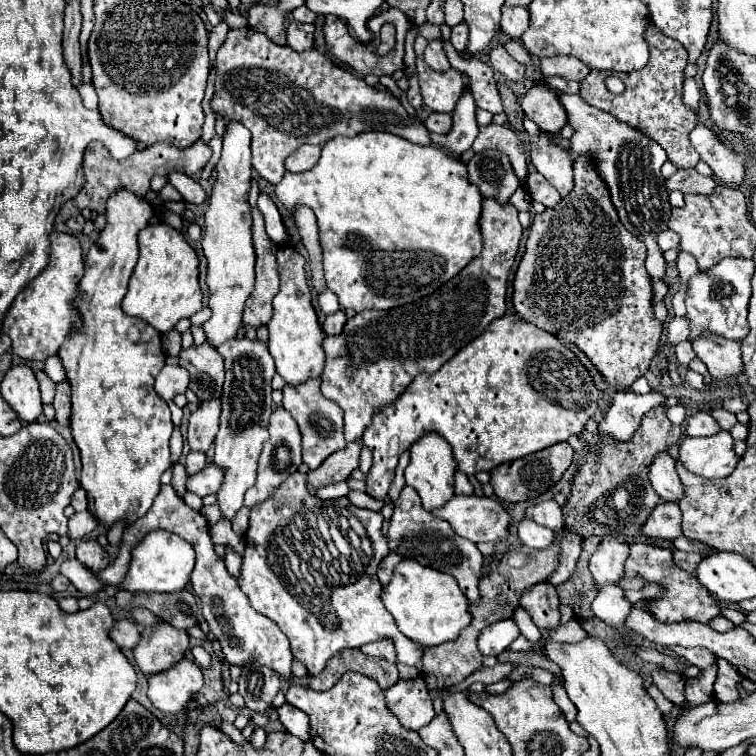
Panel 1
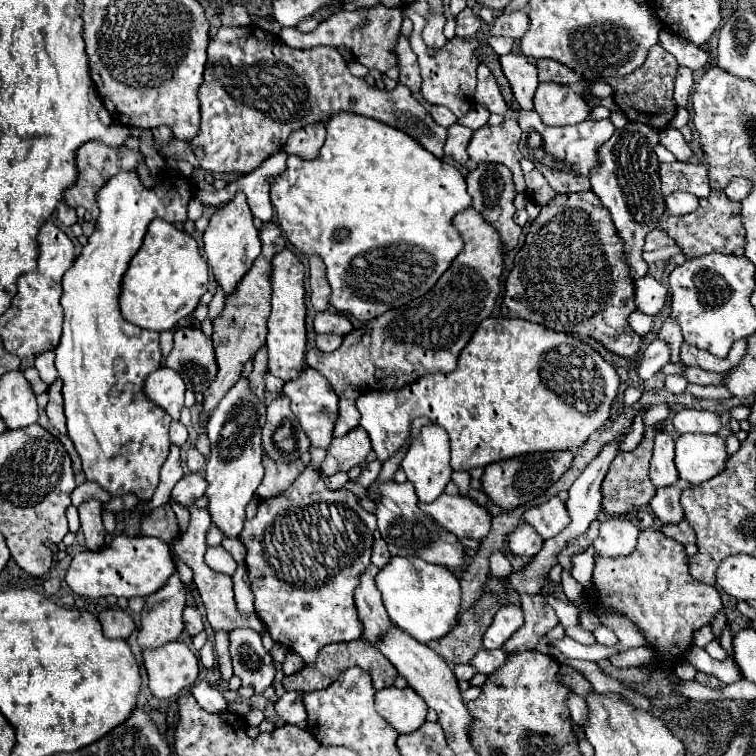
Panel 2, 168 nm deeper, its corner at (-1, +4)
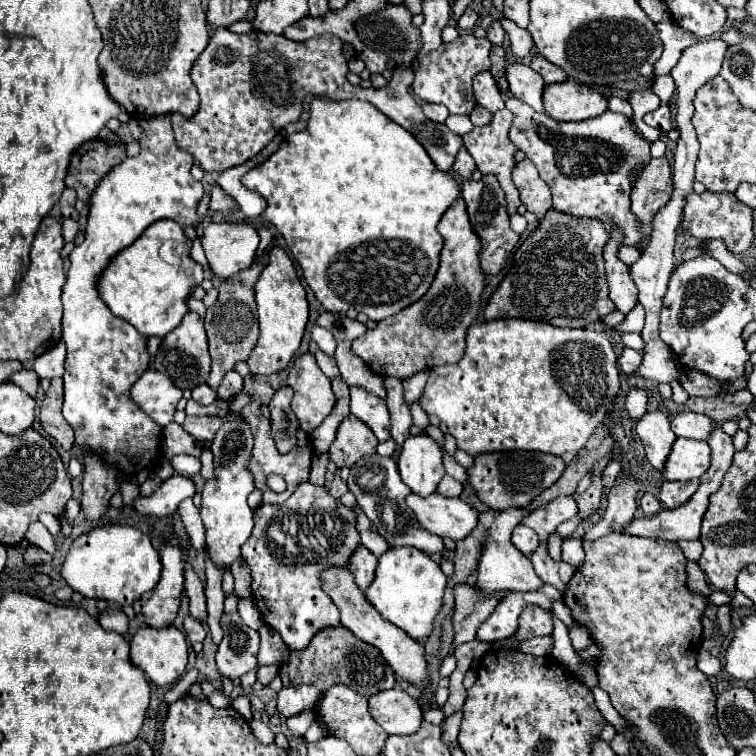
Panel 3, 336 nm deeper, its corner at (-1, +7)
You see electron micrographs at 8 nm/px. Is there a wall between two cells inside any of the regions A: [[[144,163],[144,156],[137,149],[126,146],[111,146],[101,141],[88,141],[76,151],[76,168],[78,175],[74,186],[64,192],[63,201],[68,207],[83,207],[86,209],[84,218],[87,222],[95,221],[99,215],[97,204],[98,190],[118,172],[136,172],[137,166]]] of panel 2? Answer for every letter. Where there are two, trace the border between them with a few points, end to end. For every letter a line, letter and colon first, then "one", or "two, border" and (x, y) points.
A: one

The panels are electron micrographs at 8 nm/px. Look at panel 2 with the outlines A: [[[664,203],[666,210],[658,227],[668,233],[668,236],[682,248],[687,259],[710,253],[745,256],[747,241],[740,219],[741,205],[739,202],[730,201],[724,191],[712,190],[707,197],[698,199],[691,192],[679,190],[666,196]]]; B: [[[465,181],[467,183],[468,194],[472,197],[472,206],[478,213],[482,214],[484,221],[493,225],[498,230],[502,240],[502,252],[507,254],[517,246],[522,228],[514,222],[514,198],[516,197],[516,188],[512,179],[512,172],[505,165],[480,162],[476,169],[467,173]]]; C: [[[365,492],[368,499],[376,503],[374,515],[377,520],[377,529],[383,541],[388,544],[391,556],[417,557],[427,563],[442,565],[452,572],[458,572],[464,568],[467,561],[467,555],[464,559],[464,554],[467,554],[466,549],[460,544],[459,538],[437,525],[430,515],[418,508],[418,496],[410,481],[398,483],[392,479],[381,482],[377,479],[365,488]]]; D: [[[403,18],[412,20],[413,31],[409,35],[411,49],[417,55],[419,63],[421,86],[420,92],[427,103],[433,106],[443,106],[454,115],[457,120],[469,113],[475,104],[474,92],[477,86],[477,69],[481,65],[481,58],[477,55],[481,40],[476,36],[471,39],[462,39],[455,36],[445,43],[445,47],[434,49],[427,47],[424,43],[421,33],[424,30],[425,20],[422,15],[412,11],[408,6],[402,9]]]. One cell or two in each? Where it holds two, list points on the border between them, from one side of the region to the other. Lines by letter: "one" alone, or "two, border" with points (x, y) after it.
A: two, border (699, 199), (698, 206), (692, 212), (681, 215), (665, 214)
B: one
C: one
D: one

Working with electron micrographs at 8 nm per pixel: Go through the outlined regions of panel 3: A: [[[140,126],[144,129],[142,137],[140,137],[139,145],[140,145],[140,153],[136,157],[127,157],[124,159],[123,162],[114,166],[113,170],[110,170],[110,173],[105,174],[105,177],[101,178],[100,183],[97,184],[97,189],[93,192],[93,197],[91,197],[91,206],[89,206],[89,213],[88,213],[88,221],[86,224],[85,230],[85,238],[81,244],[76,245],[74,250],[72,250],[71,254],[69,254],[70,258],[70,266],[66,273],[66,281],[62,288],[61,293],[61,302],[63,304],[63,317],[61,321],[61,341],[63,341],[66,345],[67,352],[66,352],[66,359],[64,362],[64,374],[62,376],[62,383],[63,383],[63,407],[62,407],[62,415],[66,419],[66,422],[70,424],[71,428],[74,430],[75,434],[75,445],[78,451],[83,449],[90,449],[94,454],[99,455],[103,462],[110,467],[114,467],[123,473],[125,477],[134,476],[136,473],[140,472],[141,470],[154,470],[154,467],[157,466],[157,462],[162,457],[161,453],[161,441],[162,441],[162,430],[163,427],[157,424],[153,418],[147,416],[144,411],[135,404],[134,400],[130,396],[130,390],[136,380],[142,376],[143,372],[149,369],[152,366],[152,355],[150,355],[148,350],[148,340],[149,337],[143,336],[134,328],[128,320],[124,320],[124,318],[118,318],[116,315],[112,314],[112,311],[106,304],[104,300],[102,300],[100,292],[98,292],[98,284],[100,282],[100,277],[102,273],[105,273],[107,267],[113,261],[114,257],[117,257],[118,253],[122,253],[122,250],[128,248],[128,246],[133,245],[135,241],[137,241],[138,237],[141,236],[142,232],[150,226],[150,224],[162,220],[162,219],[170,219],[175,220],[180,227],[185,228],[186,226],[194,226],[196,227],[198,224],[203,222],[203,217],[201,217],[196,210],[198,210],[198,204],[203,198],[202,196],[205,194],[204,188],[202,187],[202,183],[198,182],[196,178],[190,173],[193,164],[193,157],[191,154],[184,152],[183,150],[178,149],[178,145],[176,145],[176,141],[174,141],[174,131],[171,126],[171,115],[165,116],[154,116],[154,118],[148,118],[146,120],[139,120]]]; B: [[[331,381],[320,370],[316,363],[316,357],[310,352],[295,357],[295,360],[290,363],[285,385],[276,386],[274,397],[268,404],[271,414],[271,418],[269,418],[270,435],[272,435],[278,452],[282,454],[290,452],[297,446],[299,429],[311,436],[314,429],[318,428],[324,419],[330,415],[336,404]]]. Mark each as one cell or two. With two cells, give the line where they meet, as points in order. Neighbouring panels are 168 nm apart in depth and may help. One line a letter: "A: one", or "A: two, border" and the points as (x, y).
A: one
B: two, border (284, 385), (287, 385), (292, 391), (291, 411), (301, 428)

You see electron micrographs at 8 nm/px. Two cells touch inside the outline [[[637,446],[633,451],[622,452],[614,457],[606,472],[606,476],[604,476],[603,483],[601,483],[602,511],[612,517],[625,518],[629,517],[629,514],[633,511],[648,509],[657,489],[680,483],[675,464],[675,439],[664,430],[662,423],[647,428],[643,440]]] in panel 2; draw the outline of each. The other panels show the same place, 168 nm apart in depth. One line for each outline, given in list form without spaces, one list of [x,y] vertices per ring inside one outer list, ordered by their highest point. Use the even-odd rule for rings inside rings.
[[[662,423],[647,428],[643,440],[633,451],[619,453],[610,463],[601,483],[602,511],[612,517],[629,517],[633,511],[648,509],[651,499],[657,491],[649,476],[649,461],[653,455],[654,436],[663,429]]]
[[[664,428],[654,436],[649,476],[657,489],[680,483],[675,464],[675,439]]]

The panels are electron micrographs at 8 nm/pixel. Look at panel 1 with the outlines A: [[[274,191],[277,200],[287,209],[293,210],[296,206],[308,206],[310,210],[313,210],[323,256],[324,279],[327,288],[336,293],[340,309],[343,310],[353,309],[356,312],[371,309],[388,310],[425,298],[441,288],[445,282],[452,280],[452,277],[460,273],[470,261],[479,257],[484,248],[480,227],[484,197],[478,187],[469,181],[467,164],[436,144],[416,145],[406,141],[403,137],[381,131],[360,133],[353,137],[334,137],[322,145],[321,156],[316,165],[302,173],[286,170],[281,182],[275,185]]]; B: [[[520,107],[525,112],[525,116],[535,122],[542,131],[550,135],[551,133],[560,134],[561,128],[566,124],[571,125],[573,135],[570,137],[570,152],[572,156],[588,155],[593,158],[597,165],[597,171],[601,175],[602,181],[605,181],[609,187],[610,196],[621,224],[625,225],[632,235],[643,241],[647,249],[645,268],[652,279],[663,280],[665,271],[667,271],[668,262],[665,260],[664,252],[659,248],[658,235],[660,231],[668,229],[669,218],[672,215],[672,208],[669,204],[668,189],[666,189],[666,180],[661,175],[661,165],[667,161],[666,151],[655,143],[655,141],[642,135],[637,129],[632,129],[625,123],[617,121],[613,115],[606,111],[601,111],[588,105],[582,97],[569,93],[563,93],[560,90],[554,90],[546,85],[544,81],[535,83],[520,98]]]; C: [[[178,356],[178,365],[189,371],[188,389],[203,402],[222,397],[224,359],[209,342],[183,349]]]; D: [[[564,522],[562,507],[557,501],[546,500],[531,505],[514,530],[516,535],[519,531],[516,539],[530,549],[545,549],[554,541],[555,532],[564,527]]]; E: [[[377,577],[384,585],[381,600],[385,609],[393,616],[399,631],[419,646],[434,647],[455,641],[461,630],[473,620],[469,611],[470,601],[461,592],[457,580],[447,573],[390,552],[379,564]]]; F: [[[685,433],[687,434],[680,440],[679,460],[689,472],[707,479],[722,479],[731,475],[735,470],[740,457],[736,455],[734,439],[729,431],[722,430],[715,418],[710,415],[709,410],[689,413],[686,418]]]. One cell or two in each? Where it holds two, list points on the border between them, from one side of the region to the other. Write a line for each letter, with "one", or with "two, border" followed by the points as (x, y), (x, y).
A: one
B: two, border (554, 90), (566, 113), (568, 123)
C: one
D: two, border (525, 518), (534, 520), (554, 532)
E: two, border (403, 559), (394, 567), (390, 580), (384, 586)
F: two, border (721, 430), (708, 436), (686, 436)

